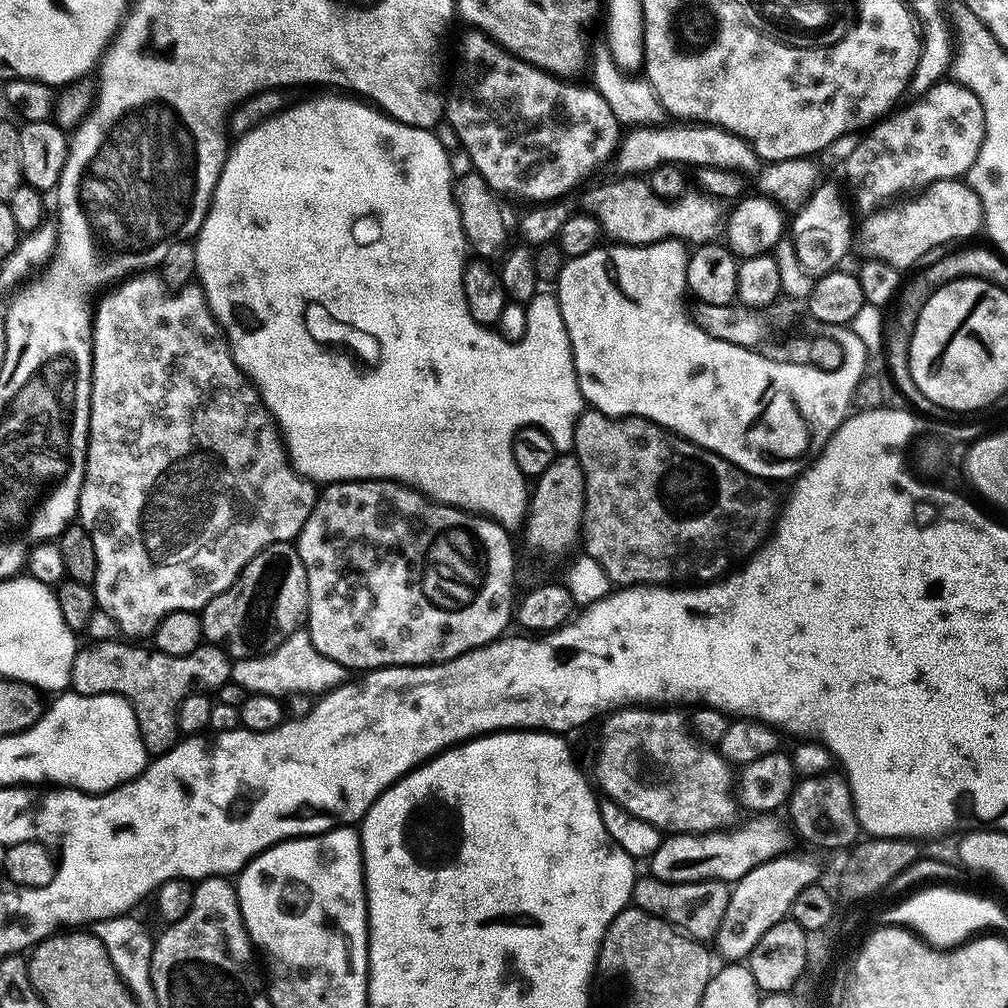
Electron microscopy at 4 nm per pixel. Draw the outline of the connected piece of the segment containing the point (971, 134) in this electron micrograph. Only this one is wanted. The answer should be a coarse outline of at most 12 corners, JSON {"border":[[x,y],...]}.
{"border":[[941,82],[871,125],[842,161],[856,204],[963,177],[984,111]]}

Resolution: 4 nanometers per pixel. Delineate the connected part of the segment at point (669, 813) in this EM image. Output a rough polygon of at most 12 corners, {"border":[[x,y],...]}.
{"border":[[676,710],[603,721],[599,791],[664,834],[737,819],[734,772]]}

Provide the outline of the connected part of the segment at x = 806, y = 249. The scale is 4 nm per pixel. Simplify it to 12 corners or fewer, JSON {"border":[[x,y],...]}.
{"border":[[823,181],[795,216],[799,262],[835,271],[854,242],[841,190]]}

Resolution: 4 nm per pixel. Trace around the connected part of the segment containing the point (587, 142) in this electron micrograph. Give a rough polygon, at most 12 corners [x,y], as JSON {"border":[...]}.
{"border":[[479,30],[446,120],[493,192],[556,202],[611,161],[595,87]]}

